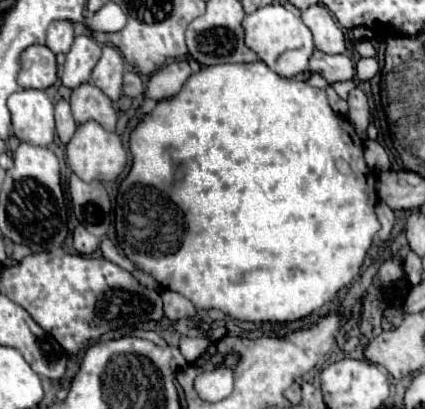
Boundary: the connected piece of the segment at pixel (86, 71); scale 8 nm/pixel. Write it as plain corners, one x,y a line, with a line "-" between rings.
87,35
75,37
71,51
67,53
67,59
65,59
61,83
69,89
77,89
79,85
87,83
99,57
101,57
101,45
95,39

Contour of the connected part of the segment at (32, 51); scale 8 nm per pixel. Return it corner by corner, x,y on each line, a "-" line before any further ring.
33,45
21,55
21,71
19,85
23,89
49,89
57,79
55,55
43,47

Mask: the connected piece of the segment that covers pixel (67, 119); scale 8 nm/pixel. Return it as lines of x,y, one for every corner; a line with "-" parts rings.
63,99
55,105
55,123
57,123
59,139
63,141
63,145
67,145
71,141
71,137
75,135
75,131
77,131
77,123
75,123
75,119
71,115
69,103
63,101

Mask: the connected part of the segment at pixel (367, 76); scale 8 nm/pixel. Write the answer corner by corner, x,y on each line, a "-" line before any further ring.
359,59
357,61
357,77
361,81
371,81
379,73
379,63
375,59

